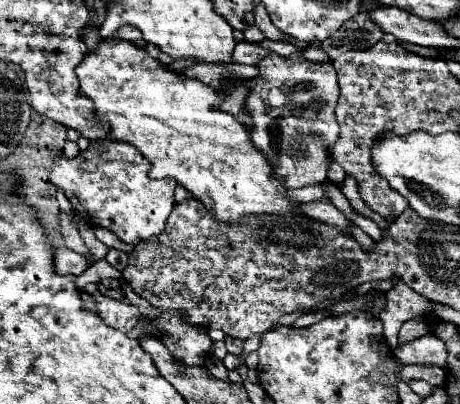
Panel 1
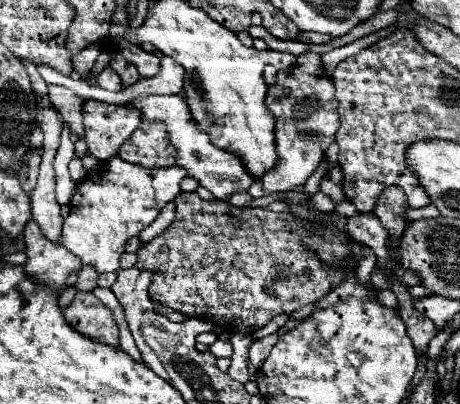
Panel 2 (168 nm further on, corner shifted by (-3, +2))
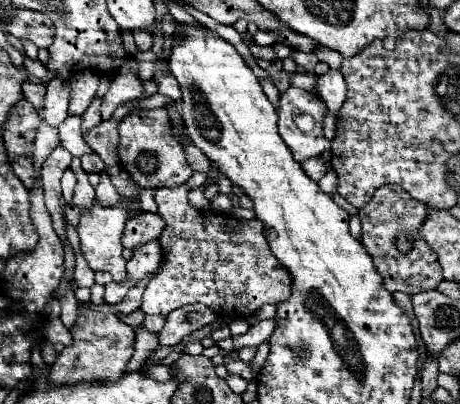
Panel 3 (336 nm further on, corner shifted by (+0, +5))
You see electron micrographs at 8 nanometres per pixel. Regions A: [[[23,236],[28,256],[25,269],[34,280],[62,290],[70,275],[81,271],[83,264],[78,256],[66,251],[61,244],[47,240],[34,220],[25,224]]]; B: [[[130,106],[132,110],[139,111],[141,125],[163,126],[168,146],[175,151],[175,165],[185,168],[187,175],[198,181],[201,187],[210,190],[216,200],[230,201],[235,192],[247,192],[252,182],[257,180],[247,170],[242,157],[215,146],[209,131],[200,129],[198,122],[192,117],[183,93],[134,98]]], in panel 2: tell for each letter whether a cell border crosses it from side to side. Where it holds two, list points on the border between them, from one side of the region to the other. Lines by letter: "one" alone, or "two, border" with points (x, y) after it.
A: one
B: one

